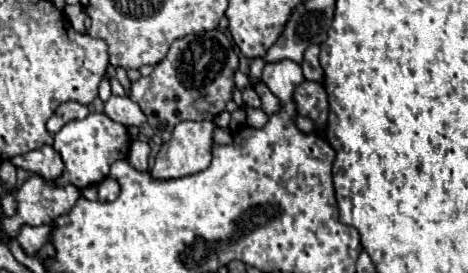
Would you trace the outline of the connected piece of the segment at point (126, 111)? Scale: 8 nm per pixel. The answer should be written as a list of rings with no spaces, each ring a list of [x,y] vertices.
[[[110,96],[104,104],[104,114],[124,126],[140,126],[146,122],[144,112],[128,96]]]

